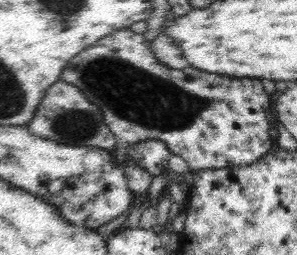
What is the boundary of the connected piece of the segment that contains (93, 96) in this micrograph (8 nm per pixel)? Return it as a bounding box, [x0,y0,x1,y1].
[60,27,277,173]

